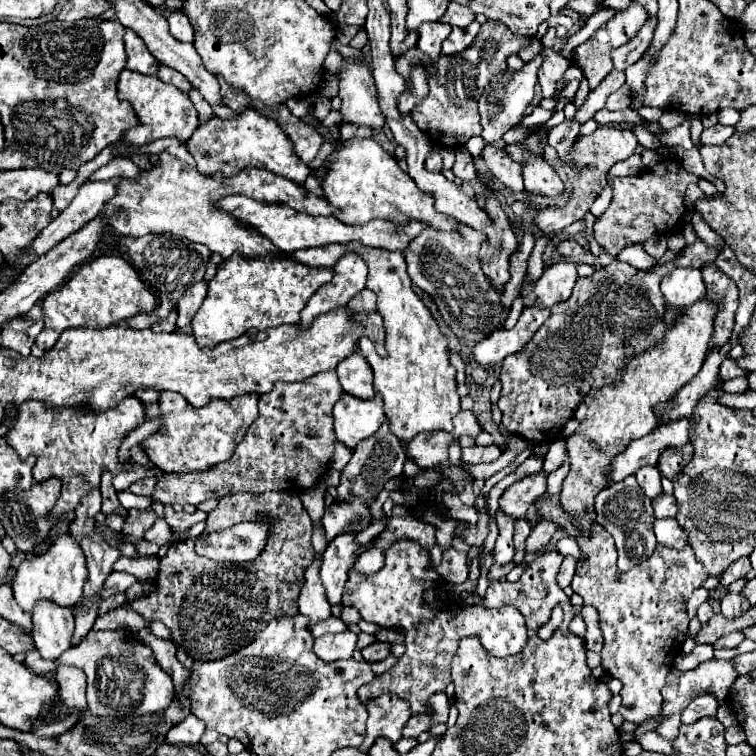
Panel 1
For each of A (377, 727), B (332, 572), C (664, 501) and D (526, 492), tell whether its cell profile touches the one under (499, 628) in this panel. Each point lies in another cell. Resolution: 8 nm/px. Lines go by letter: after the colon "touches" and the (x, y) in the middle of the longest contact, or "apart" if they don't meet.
A: touches (400, 697)
B: touches (345, 583)
C: apart
D: apart

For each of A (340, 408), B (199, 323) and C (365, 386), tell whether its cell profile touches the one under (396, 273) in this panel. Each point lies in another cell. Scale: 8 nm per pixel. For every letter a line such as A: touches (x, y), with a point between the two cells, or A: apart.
A: touches (383, 404)
B: touches (309, 265)
C: touches (371, 369)

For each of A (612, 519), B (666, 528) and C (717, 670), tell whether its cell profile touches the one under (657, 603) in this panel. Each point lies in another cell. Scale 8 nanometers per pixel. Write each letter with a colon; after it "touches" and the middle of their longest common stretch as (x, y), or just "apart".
A: touches (616, 550)
B: touches (671, 547)
C: touches (662, 689)

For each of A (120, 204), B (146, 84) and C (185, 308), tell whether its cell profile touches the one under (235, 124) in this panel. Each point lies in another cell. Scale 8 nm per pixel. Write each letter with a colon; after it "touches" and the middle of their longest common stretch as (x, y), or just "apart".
A: touches (247, 167)
B: touches (192, 134)
C: apart

